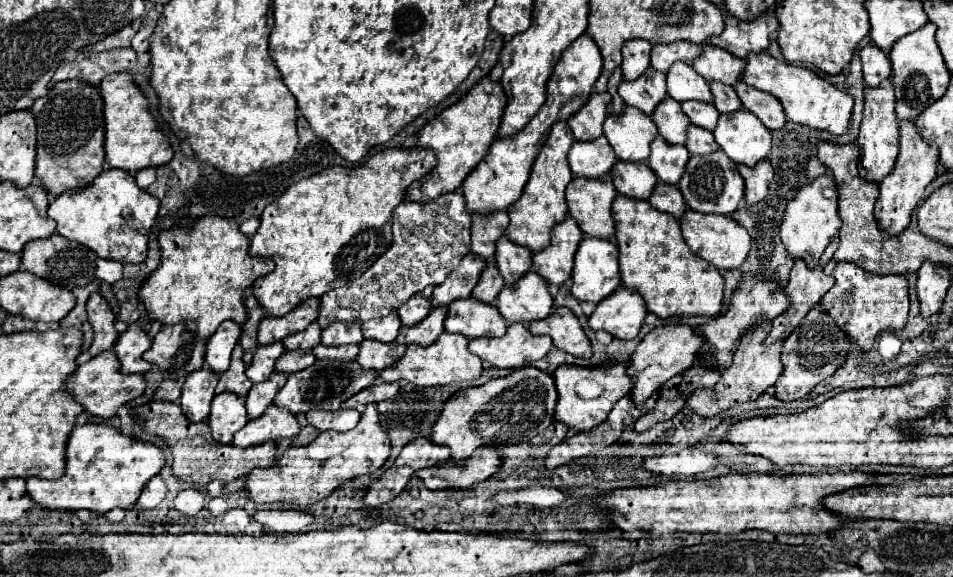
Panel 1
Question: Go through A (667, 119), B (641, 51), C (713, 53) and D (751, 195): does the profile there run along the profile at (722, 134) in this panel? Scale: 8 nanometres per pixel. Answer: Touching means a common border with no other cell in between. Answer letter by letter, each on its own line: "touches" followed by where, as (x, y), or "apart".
A: apart
B: apart
C: apart
D: touches (751, 165)

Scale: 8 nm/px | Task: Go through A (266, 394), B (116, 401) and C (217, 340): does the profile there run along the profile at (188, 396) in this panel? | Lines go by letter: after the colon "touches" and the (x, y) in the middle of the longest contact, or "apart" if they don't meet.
A: apart
B: apart
C: touches (211, 369)

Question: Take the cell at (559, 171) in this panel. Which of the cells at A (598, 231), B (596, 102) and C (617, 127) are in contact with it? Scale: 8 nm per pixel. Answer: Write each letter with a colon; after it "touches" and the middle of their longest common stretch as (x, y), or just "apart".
A: touches (565, 195)
B: touches (570, 131)
C: apart

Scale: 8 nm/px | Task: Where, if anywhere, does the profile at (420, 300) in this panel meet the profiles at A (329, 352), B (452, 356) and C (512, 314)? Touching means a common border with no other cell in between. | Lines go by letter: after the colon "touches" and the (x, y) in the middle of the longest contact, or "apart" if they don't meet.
A: apart
B: apart
C: apart

